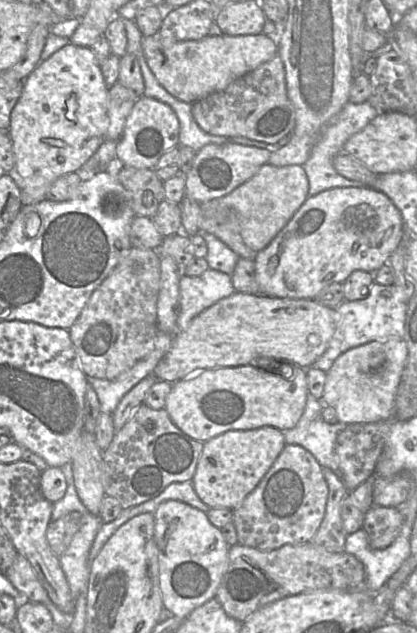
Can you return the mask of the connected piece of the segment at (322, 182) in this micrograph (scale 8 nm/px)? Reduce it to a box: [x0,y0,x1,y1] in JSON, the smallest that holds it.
[302,101,380,195]

